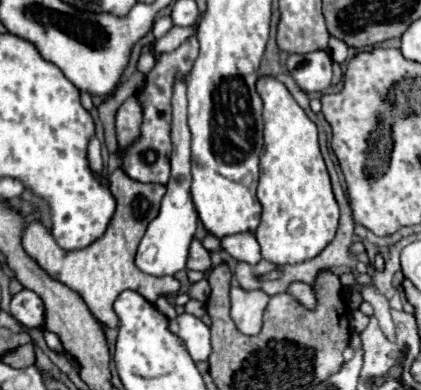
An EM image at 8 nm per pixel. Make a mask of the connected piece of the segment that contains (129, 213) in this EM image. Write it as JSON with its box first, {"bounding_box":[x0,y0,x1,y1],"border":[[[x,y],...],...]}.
{"bounding_box":[22,168,180,328],"border":[[[120,168],[114,170],[108,176],[108,190],[112,192],[114,200],[116,200],[116,212],[104,232],[104,236],[100,240],[94,240],[88,248],[80,248],[76,252],[68,252],[62,250],[52,232],[40,222],[40,220],[32,220],[30,226],[24,232],[22,244],[24,250],[58,282],[66,284],[70,290],[78,292],[82,296],[82,300],[86,302],[86,306],[90,308],[90,312],[94,314],[94,318],[98,322],[102,322],[104,326],[112,328],[118,324],[118,318],[112,310],[112,304],[116,300],[116,296],[122,290],[136,290],[140,292],[148,302],[156,302],[156,298],[160,294],[176,294],[180,290],[180,282],[174,276],[150,276],[144,274],[142,270],[136,268],[134,264],[134,254],[140,242],[140,236],[144,234],[146,226],[150,220],[154,220],[154,216],[158,214],[160,208],[160,200],[166,192],[166,188],[162,184],[142,184],[136,182],[132,178],[128,178]]]}

